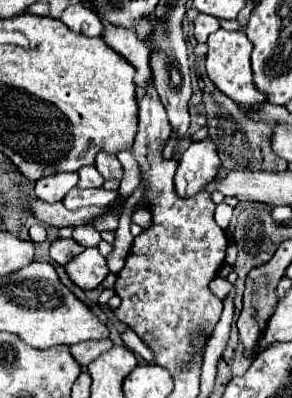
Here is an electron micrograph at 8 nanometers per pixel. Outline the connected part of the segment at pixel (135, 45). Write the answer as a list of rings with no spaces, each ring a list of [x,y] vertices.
[[[101,20],[105,26],[105,34],[103,40],[115,50],[119,52],[123,58],[127,58],[135,68],[135,84],[137,86],[145,86],[151,78],[151,68],[149,68],[149,50],[145,48],[143,40],[137,38],[135,32],[125,30],[125,28],[117,28],[113,24],[105,24],[105,20]]]

